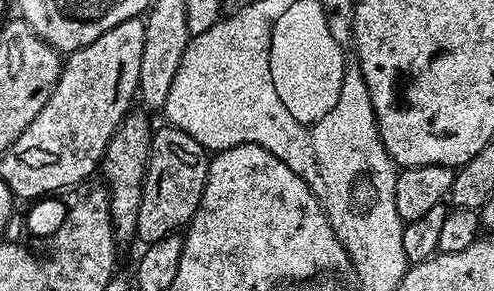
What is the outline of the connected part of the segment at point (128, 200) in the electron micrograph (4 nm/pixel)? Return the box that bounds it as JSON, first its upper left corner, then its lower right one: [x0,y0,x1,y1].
[100,112,152,244]

